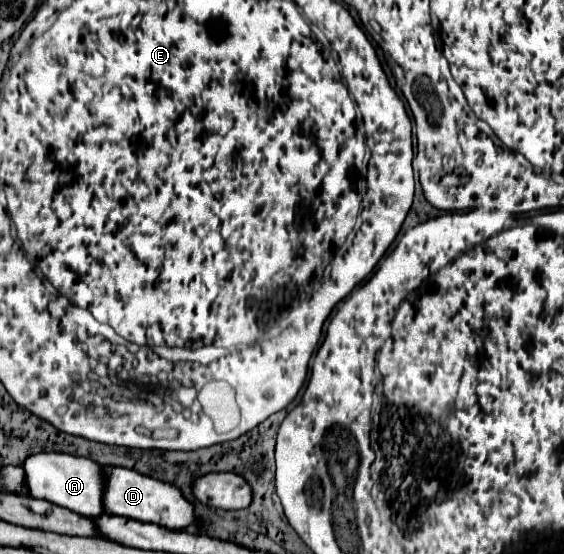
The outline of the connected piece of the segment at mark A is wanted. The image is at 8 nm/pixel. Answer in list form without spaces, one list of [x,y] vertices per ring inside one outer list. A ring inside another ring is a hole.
[[[37,453],[27,457],[23,463],[27,473],[27,485],[31,497],[51,501],[59,507],[71,509],[83,517],[101,517],[103,509],[103,489],[105,489],[105,469],[87,459],[87,457],[73,457],[67,453]]]

